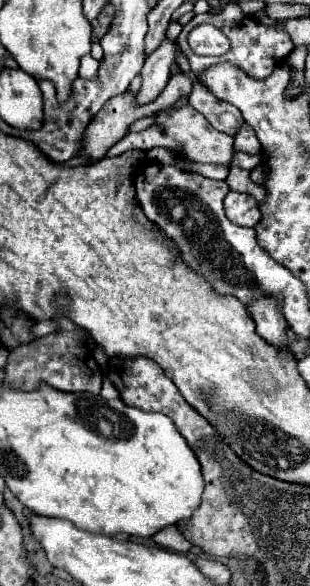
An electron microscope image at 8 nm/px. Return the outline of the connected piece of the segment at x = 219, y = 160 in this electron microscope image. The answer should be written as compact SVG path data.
M183 106L183 108L177 108L177 110L161 110L151 128L137 132L137 134L127 134L123 140L119 140L115 146L109 148L107 156L117 156L121 152L127 152L129 148L151 150L155 146L175 148L175 150L181 150L193 162L219 164L219 166L225 166L225 168L231 168L231 162L233 162L233 156L235 156L233 138L213 130L213 126L209 126L209 122L205 122L205 116L199 114L197 110L193 110L193 106Z

